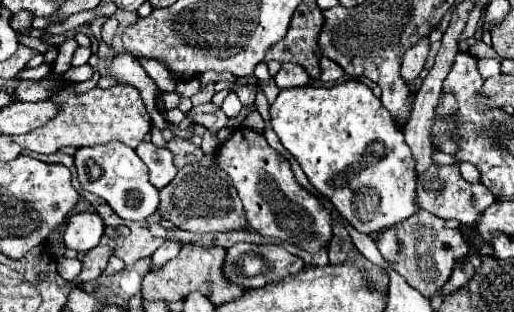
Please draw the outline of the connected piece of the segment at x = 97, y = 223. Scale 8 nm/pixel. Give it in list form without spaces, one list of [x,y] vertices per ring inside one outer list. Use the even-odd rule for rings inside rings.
[[[78,213],[66,223],[64,243],[76,251],[90,251],[100,243],[104,233],[104,221],[98,213]]]

